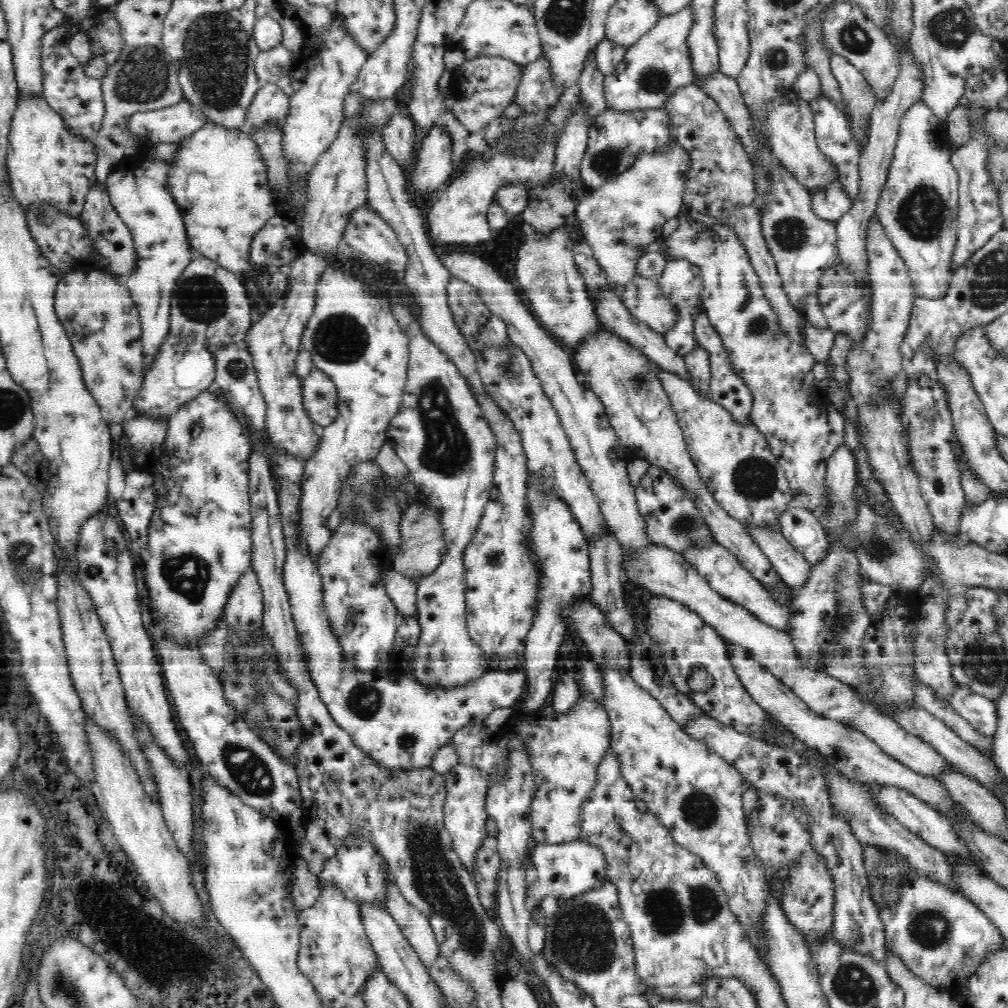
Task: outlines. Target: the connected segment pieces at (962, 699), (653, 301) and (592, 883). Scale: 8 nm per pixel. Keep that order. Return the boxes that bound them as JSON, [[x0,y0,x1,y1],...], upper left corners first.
[[948,683,999,738],[620,274,678,335],[527,840,608,910]]

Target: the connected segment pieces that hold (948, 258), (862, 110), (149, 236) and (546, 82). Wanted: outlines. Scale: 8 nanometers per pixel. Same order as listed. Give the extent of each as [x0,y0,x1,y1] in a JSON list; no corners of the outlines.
[[875,100,959,298],[831,54,877,124],[105,158,196,373],[513,56,561,114]]

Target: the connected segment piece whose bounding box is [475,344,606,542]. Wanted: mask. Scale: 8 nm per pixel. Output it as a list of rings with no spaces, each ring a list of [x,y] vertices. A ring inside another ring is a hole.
[[[508,344],[505,352],[494,348],[488,348],[486,352],[476,352],[475,361],[477,373],[487,394],[508,415],[521,436],[523,450],[527,457],[527,472],[529,475],[535,474],[539,478],[548,480],[553,494],[571,507],[572,515],[580,524],[588,542],[591,542],[593,536],[606,526],[606,520],[590,482],[578,465],[557,410],[553,408],[549,398],[541,389],[541,382],[533,373],[528,357],[521,352],[521,348]]]

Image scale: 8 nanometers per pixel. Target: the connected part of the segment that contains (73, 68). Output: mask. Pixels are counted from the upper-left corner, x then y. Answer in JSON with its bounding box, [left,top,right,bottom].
[42,23,104,142]

